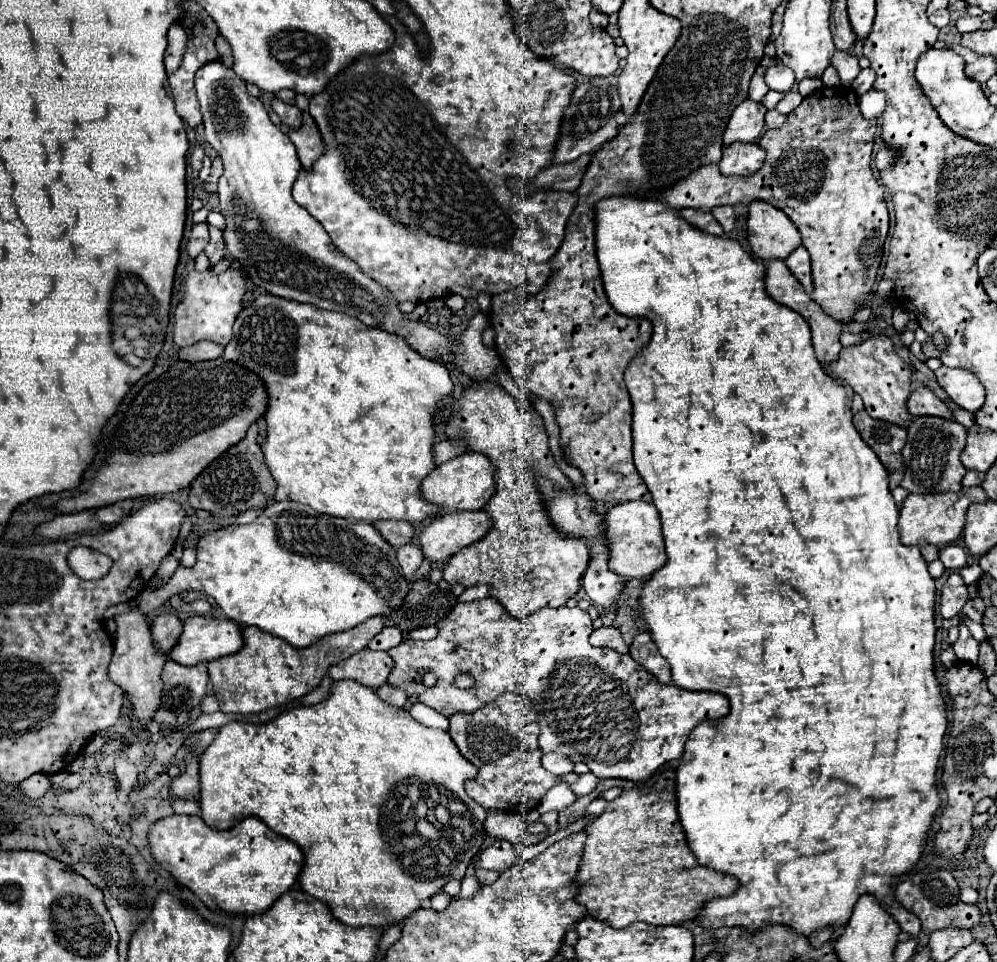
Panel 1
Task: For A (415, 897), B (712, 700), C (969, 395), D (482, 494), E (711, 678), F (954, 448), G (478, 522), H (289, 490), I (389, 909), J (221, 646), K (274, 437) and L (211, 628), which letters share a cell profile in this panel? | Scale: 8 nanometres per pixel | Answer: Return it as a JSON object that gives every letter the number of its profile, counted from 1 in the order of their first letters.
{"A":1,"B":2,"C":3,"D":4,"E":5,"F":6,"G":7,"H":8,"I":1,"J":9,"K":8,"L":9}

